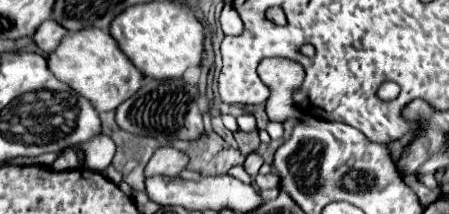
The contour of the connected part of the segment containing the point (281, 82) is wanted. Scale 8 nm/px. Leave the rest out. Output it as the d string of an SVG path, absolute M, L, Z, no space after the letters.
M264 58L257 68L257 73L260 77L260 80L268 86L270 90L270 96L266 100L266 114L272 122L284 122L284 120L300 120L304 116L304 112L294 104L292 96L294 92L302 86L302 80L304 80L305 72L303 67L290 59L285 58Z

